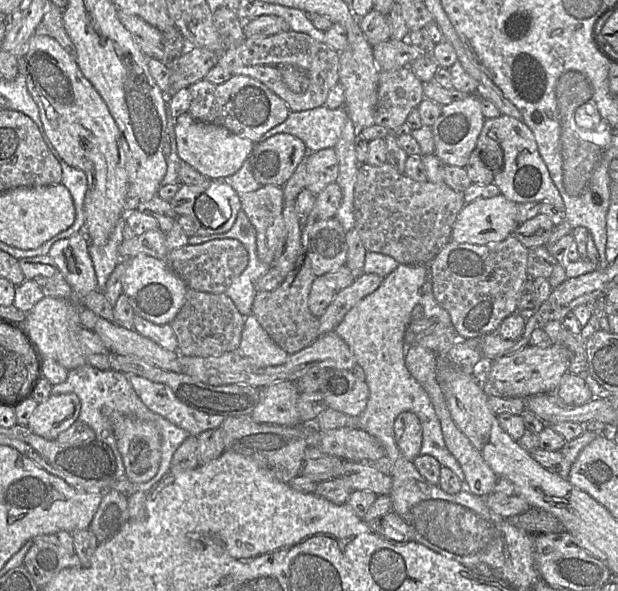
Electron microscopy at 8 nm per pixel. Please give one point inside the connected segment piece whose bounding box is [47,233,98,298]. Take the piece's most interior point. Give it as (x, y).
(71, 256)

